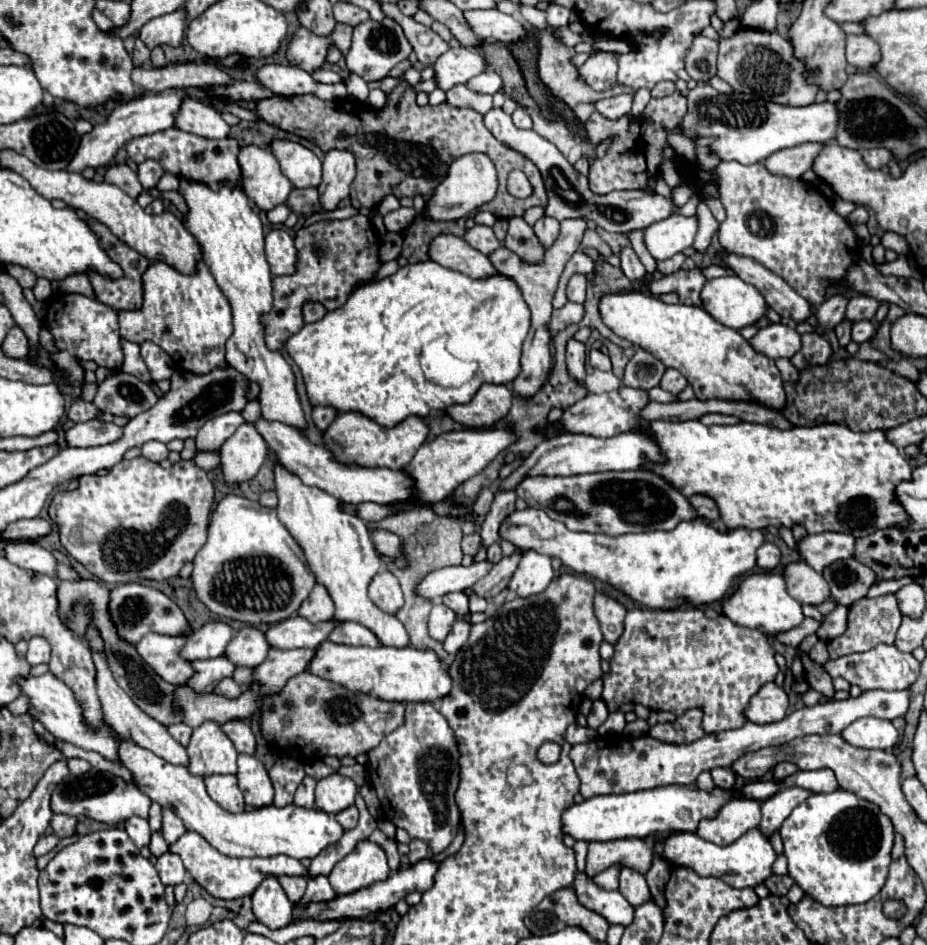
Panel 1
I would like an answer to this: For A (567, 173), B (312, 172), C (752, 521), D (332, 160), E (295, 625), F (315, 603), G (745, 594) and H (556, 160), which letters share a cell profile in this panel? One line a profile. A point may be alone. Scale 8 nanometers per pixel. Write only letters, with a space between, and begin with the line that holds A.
A H
B
C
D
E
F
G

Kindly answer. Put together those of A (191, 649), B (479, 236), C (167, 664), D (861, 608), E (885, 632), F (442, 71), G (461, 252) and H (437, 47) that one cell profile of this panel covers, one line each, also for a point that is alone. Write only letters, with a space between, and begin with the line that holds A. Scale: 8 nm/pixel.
A
B
C
D E
F
G
H

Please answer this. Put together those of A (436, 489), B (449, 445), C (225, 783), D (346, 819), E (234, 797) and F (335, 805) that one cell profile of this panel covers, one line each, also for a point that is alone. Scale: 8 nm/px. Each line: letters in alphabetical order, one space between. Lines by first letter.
A B
C E
D
F

